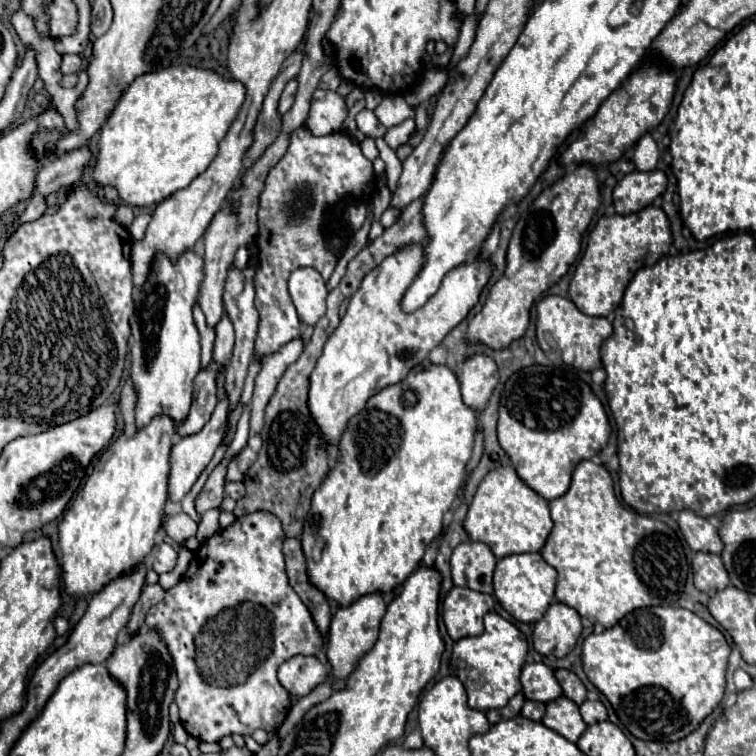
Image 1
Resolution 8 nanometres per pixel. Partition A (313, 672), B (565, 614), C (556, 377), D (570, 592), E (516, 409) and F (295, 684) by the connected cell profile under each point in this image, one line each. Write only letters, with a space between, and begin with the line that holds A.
A F
B
C E
D

